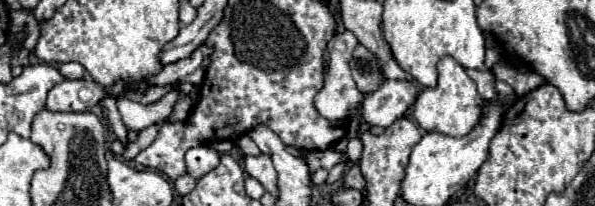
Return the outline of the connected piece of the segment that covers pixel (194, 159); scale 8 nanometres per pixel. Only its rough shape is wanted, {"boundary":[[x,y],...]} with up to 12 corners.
{"boundary":[[207,146],[187,150],[187,172],[199,180],[219,164]]}

